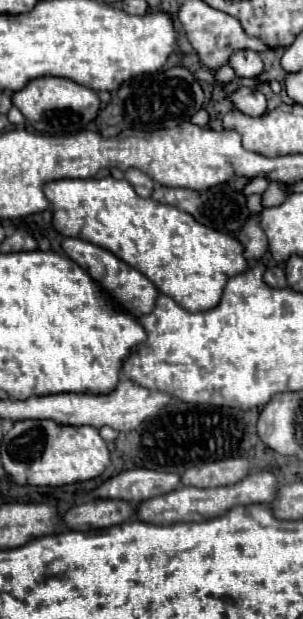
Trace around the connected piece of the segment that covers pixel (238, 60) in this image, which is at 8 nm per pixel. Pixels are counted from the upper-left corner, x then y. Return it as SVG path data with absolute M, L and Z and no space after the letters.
M239 50L239 54L233 54L229 60L231 68L235 70L237 76L247 76L247 78L257 78L263 72L263 60L257 52L251 50Z

